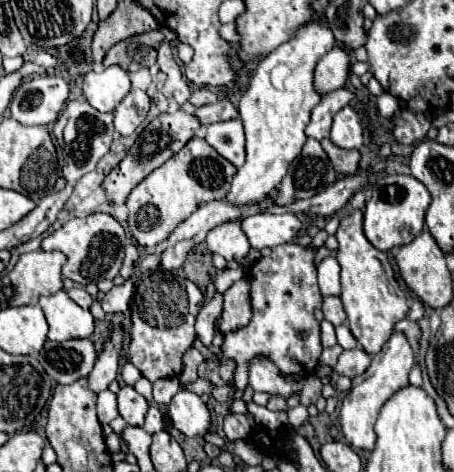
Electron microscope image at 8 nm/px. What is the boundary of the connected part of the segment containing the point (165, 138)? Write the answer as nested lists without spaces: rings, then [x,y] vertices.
[[[176,110],[176,112],[164,112],[160,114],[156,120],[152,120],[144,132],[138,136],[138,140],[134,142],[134,146],[130,148],[130,152],[126,154],[126,158],[104,178],[102,186],[106,190],[106,198],[110,204],[124,204],[128,194],[150,174],[154,172],[158,166],[162,166],[168,158],[172,158],[192,136],[194,132],[200,128],[200,122],[192,116],[186,114],[184,110]]]

